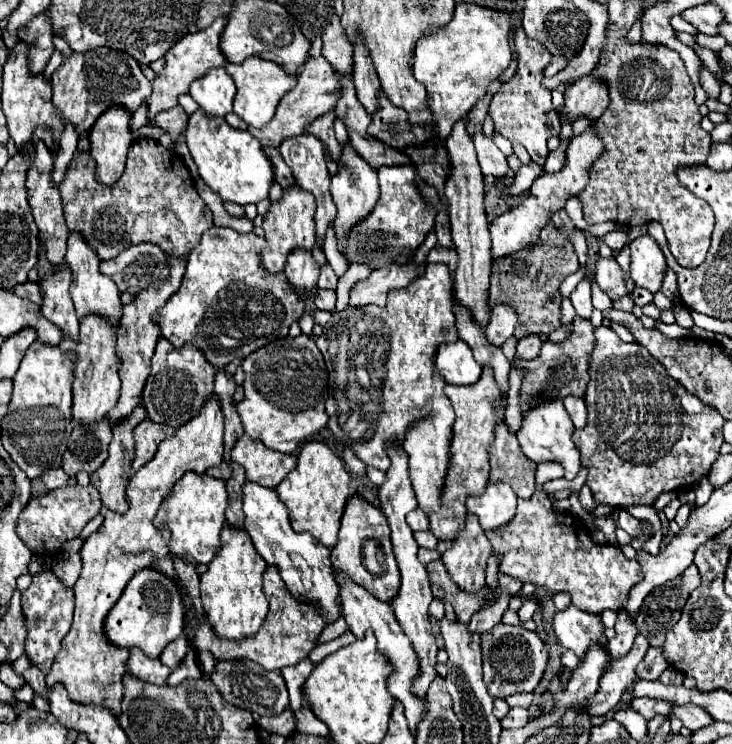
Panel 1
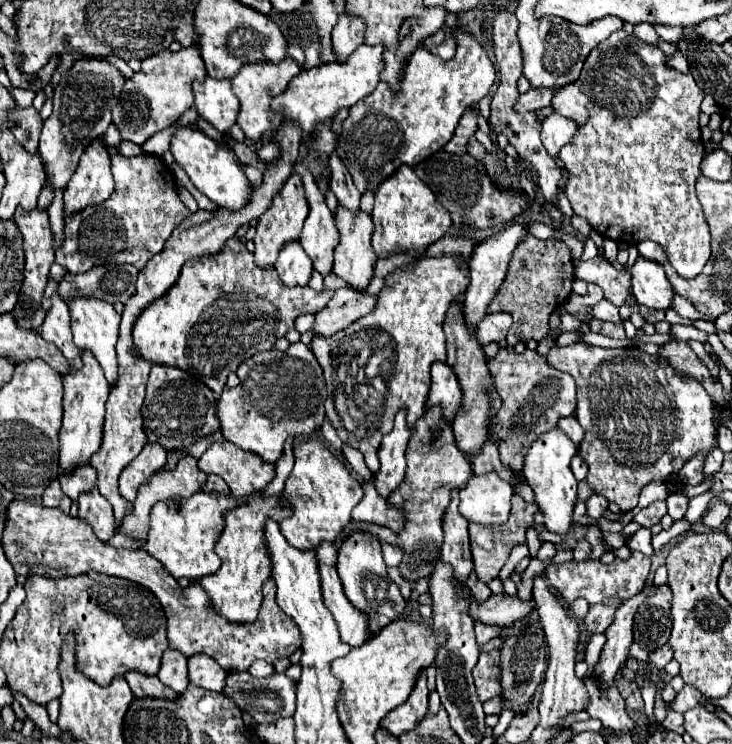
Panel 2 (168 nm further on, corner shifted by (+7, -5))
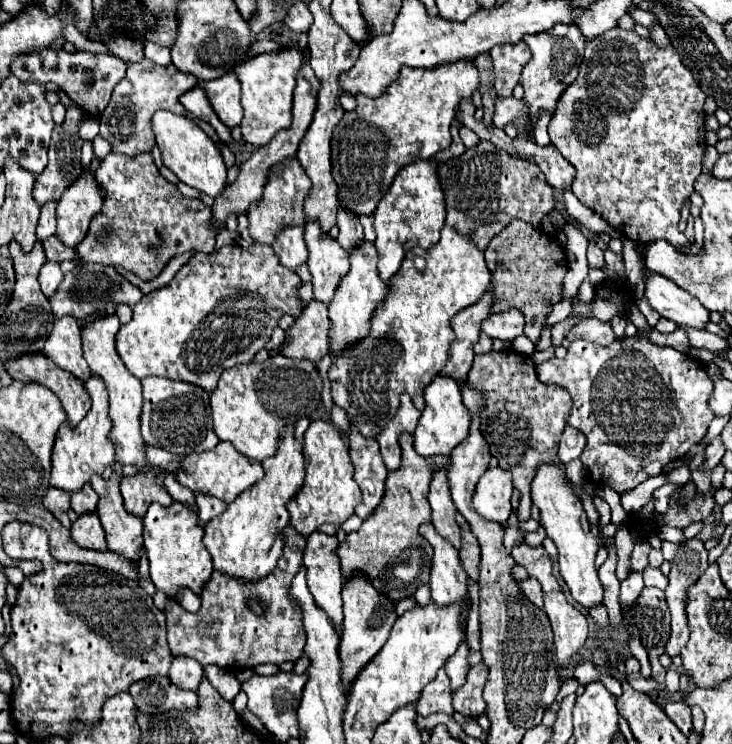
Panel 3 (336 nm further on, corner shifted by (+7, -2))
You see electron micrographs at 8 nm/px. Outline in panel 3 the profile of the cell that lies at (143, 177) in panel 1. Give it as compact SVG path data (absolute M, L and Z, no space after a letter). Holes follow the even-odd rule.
M109 153L101 161L95 175L99 175L99 183L107 191L107 197L105 197L101 213L97 213L97 217L93 217L93 221L89 225L89 233L75 247L77 261L81 261L81 263L93 261L93 263L101 263L101 265L123 265L123 269L135 273L139 279L151 281L163 271L163 267L167 265L167 261L173 255L185 253L189 249L203 251L203 253L213 251L217 233L207 225L211 221L209 207L203 205L199 199L187 199L185 195L181 195L177 185L169 183L159 173L159 169L153 163L151 153L139 153L137 157L125 157L123 153L121 155Z

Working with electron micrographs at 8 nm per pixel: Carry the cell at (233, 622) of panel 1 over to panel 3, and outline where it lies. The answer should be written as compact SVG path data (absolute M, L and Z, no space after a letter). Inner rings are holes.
M285 429L281 433L281 443L277 455L263 461L265 477L245 489L233 503L227 505L225 513L213 517L205 525L205 547L213 557L213 569L241 579L243 583L257 583L267 577L283 553L283 529L289 525L287 503L297 495L303 485L305 467L301 445L293 439L293 431Z

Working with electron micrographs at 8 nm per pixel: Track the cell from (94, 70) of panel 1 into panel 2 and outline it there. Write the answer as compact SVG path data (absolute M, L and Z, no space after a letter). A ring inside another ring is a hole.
M101 58L79 60L71 70L65 72L63 80L55 88L53 114L45 120L39 140L39 156L47 174L45 186L53 188L55 192L67 186L79 164L79 154L109 128L111 108L117 104L123 82L123 74Z

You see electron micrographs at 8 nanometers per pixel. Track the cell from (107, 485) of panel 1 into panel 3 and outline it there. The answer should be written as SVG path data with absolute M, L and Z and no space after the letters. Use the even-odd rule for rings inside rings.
M97 511L83 513L77 517L77 521L71 525L71 535L77 545L87 549L105 549L105 533L101 527L101 521L97 517Z

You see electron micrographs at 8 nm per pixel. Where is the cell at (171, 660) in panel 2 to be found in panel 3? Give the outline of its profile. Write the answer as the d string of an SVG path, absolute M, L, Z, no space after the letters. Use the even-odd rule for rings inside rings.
M173 657L173 665L169 669L169 679L173 685L181 689L195 691L203 679L203 667L189 657Z

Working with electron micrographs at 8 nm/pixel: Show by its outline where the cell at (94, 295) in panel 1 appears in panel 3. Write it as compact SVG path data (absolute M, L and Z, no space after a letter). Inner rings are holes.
M117 315L113 317L93 317L93 321L89 321L89 325L81 327L81 339L83 339L83 355L91 367L91 373L99 375L109 391L109 417L113 421L113 431L111 431L111 439L115 443L115 459L123 465L133 463L139 471L147 471L145 465L145 453L143 453L143 437L141 437L141 429L139 429L139 415L141 415L141 383L137 377L133 377L125 363L121 361L121 357L117 355L115 349L115 335L117 329L121 327Z

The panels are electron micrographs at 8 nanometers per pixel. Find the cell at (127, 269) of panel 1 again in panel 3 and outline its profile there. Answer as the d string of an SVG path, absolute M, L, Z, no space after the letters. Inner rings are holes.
M79 263L61 281L57 293L51 299L51 307L53 307L55 317L73 315L77 319L85 319L87 315L101 309L101 305L127 303L133 307L137 301L141 301L141 297L143 297L141 289L131 285L115 267L105 267L105 265L97 265L97 263L83 263L83 265Z

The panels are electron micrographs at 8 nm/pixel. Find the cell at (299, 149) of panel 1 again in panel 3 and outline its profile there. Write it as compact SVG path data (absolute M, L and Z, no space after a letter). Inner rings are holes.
M317 221L305 225L305 243L309 249L309 271L313 275L313 297L331 303L337 281L349 271L347 251L329 233L323 233Z

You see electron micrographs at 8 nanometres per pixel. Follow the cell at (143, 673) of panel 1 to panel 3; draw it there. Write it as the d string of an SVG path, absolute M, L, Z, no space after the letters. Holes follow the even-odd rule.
M149 677L145 681L135 681L129 687L129 693L137 709L143 713L149 713L151 707L155 711L167 711L167 709L185 711L197 707L197 693L175 687L169 681L169 677Z

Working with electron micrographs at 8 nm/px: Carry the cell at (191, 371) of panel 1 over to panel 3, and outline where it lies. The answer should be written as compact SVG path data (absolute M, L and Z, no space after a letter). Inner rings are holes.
M145 377L143 385L143 411L141 411L141 433L147 445L165 449L177 455L201 453L213 449L219 437L213 433L209 417L209 393L197 385L185 381L169 381L163 377Z

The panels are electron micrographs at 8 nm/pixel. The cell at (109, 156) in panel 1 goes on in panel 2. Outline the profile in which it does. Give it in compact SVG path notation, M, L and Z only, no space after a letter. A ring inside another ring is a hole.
M95 140L89 148L85 148L81 162L71 176L65 192L65 218L85 210L87 206L101 204L113 194L113 176L109 168L107 148Z

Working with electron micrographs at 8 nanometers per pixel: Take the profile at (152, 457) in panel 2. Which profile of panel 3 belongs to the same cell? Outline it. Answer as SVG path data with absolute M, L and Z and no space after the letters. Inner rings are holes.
M149 469L149 473L137 473L121 479L121 495L125 499L125 509L137 517L145 517L147 507L157 501L161 505L171 505L173 499L165 487L163 469Z

